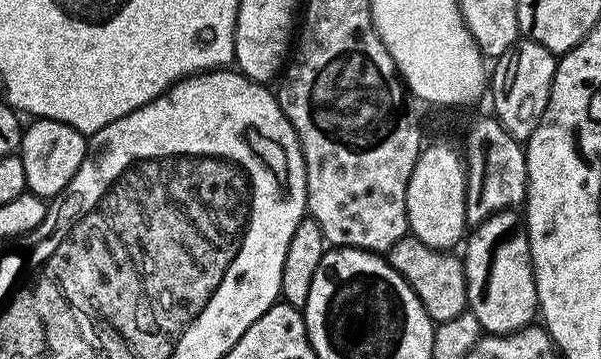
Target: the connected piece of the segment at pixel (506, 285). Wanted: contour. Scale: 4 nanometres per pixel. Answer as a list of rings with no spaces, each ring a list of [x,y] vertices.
[[[495,215],[481,221],[465,238],[466,253],[462,257],[469,312],[476,315],[483,332],[493,336],[512,335],[527,328],[539,312],[530,239],[521,228],[510,229],[506,219],[505,216]]]

